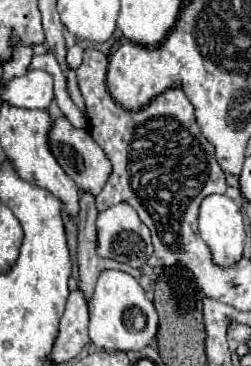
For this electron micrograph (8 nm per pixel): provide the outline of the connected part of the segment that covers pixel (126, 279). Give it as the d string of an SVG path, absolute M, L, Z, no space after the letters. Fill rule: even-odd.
M103 270L89 304L89 338L101 350L141 350L157 334L157 312L141 284L127 272Z

